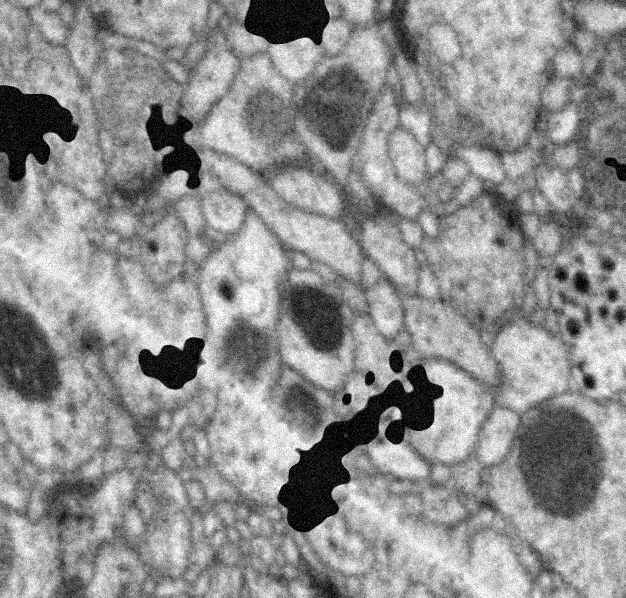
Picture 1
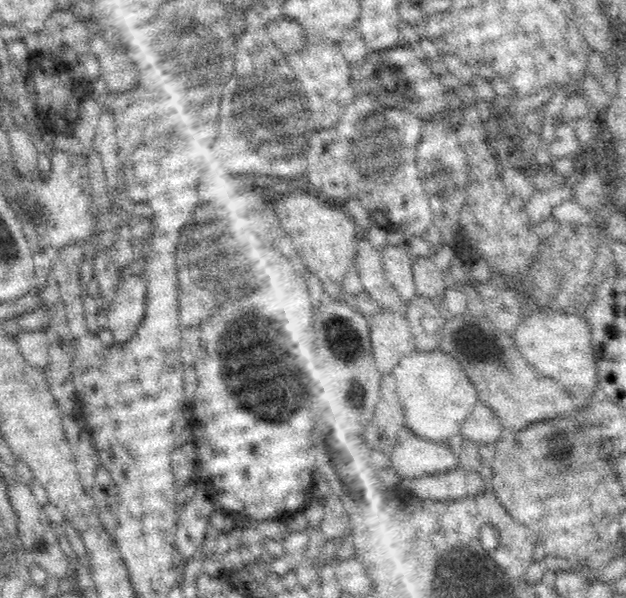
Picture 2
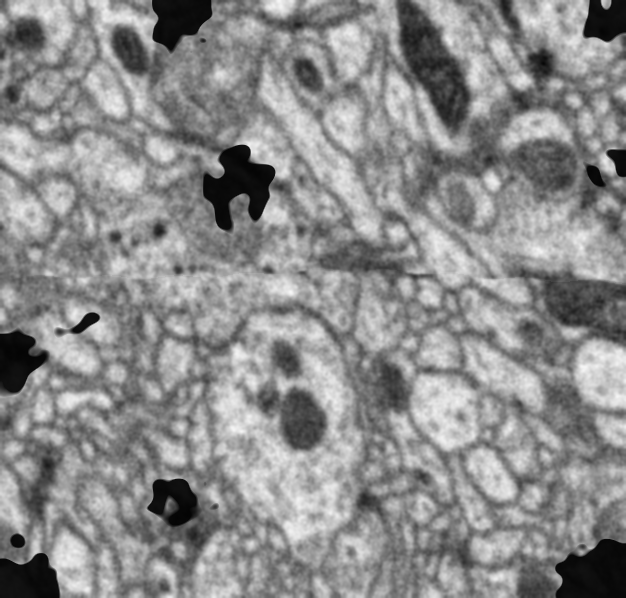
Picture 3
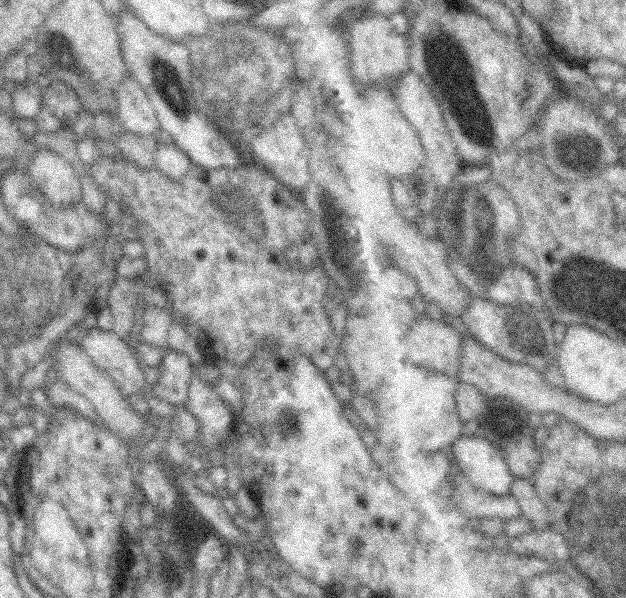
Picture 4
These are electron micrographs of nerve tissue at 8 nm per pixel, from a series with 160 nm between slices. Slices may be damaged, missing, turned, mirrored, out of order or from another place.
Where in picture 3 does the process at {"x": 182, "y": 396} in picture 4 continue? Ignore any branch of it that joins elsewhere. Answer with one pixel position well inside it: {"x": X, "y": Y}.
{"x": 173, "y": 357}

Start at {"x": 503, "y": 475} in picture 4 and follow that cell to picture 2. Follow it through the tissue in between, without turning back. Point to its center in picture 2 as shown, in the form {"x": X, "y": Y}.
{"x": 411, "y": 458}

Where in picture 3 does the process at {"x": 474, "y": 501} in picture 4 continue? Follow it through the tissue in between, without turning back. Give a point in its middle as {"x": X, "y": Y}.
{"x": 475, "y": 508}

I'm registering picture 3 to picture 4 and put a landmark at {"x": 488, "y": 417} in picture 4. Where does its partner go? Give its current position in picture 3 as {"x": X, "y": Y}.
{"x": 507, "y": 426}

